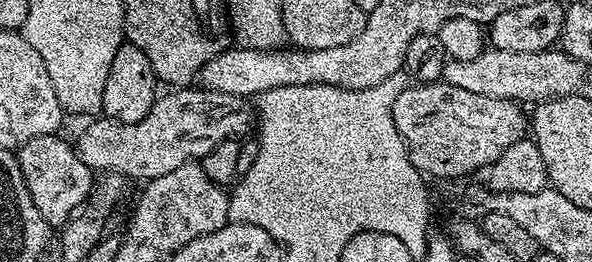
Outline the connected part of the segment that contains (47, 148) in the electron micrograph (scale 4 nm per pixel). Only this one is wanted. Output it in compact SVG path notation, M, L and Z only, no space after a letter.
M58 134L33 137L33 141L25 141L17 151L19 168L25 177L29 197L33 197L37 213L41 213L47 224L55 229L62 227L63 222L82 206L96 180L91 167L80 157L78 150L59 138Z

